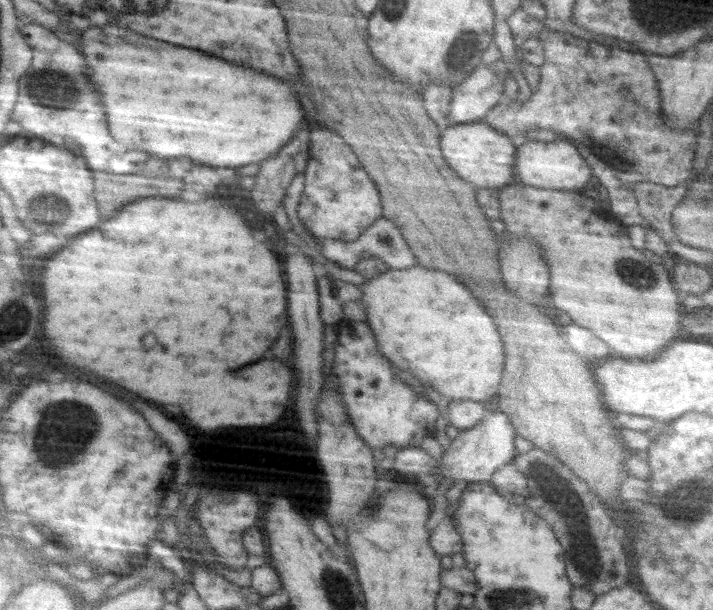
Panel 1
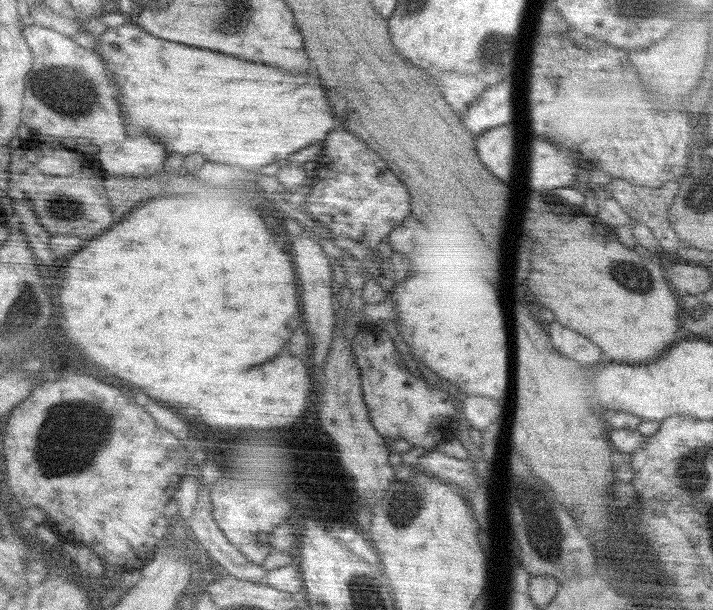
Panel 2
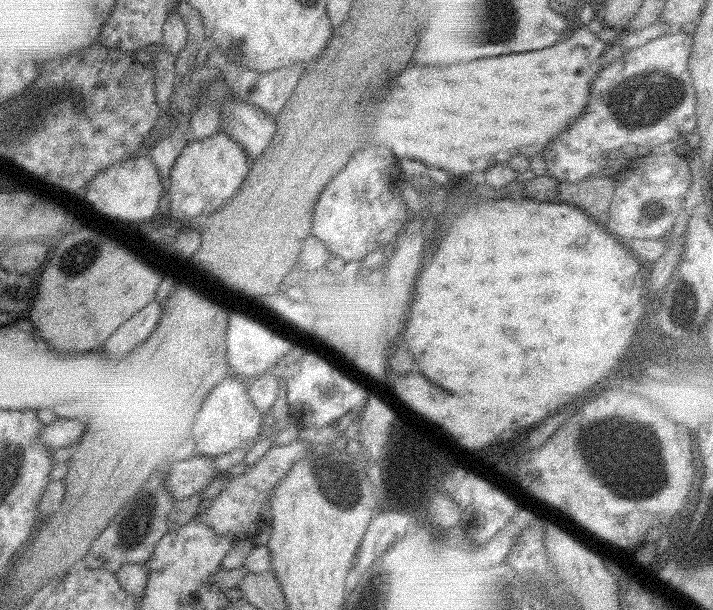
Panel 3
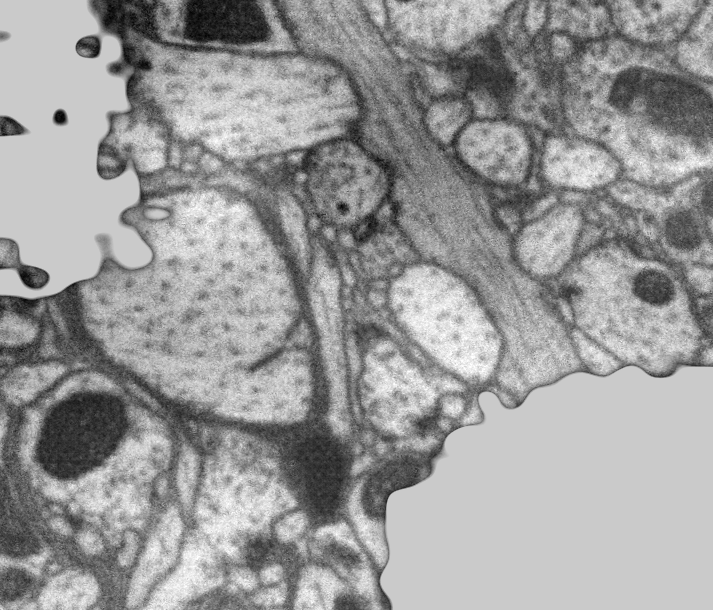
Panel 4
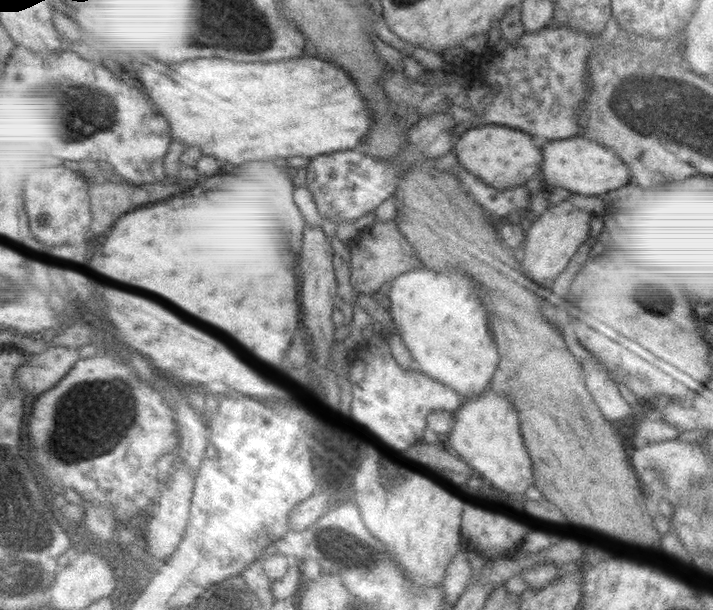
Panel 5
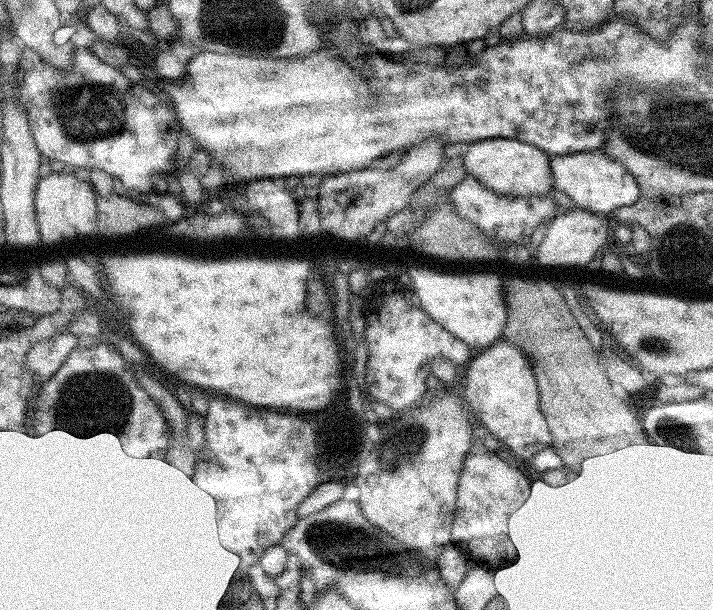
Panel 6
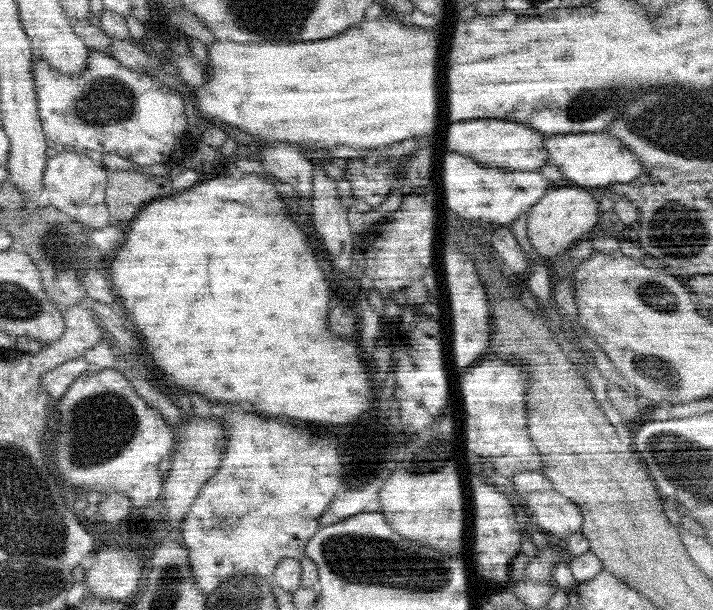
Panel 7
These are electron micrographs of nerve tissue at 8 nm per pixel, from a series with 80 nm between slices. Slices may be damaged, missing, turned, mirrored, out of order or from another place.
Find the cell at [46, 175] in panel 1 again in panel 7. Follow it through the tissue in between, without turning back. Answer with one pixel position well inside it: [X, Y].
[77, 185]

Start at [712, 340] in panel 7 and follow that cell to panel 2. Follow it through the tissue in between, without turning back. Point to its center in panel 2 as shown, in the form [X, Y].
[599, 288]

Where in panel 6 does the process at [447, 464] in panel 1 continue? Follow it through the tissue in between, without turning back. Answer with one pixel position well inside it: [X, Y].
[499, 386]

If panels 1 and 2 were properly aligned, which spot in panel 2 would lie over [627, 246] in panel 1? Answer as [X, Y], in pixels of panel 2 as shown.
[616, 245]

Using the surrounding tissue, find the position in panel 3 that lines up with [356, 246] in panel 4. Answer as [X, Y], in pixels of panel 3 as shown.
[340, 272]

